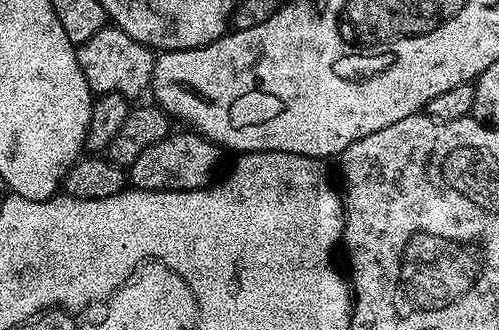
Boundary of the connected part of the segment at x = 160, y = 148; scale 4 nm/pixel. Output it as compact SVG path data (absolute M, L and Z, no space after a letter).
M174 131L159 142L155 142L155 146L149 146L147 150L143 150L143 154L139 154L139 158L135 158L135 162L128 165L127 180L132 187L142 188L148 192L155 190L195 190L196 188L207 188L218 179L219 173L222 171L221 155L223 155L223 149L221 145L216 144L214 140L208 140L200 132L181 131L185 132Z

